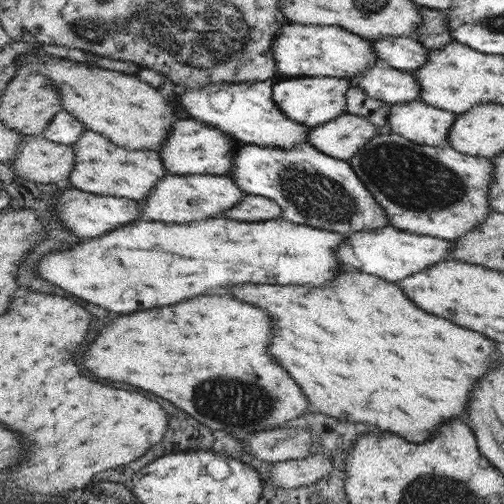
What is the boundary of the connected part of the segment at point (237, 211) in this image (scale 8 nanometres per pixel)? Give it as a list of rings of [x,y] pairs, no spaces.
[[[246,194],[246,198],[234,206],[231,210],[226,210],[224,218],[240,222],[262,222],[272,220],[282,216],[282,208],[279,204],[263,196]]]

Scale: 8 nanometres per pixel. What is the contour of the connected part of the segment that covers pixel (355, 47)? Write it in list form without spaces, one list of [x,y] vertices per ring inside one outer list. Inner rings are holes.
[[[288,23],[278,31],[274,39],[274,61],[278,62],[278,72],[282,77],[334,77],[345,78],[362,75],[362,71],[370,70],[370,67],[377,66],[378,52],[372,41],[365,37],[348,32],[339,26],[326,26],[319,24]]]

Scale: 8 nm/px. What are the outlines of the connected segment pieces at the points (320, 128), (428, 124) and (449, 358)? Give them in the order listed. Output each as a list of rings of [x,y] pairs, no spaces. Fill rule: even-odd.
[[[350,114],[338,116],[310,129],[309,143],[338,160],[348,161],[378,135],[378,126],[368,118]]]
[[[420,98],[390,107],[388,122],[392,133],[421,145],[448,146],[450,130],[457,122],[457,114],[426,104]]]
[[[345,267],[338,271],[334,282],[316,288],[234,284],[234,288],[228,290],[230,296],[238,296],[238,300],[246,300],[246,304],[254,304],[256,308],[266,308],[270,312],[270,320],[274,320],[270,356],[282,360],[282,368],[286,368],[286,372],[302,384],[302,392],[310,396],[310,404],[314,404],[322,414],[338,420],[368,422],[414,442],[426,440],[432,430],[444,422],[444,416],[446,420],[456,418],[466,408],[470,390],[486,372],[486,362],[494,356],[492,352],[496,348],[496,344],[486,336],[458,328],[448,320],[442,322],[442,318],[416,308],[397,283],[352,268]]]

